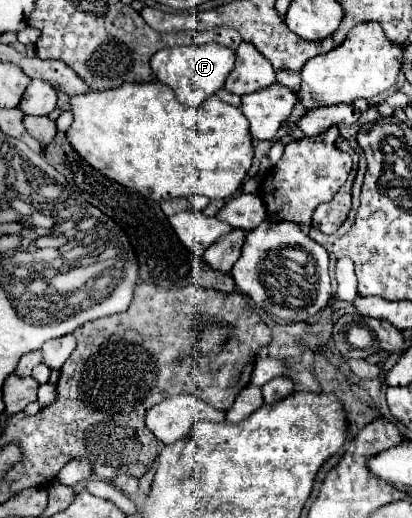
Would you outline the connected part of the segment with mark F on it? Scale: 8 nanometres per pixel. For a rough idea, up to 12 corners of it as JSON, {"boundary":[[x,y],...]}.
{"boundary":[[222,44],[172,46],[150,60],[176,98],[200,106],[232,72]]}

